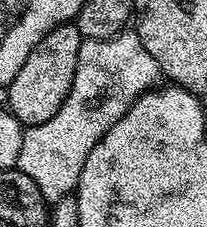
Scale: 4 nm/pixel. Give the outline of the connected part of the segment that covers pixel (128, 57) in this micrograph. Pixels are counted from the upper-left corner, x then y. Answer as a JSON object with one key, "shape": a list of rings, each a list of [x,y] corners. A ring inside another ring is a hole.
{"shape":[[[134,29],[123,30],[109,40],[83,41],[81,52],[77,52],[77,72],[73,72],[73,88],[69,88],[69,96],[65,96],[65,104],[61,104],[53,120],[24,129],[17,169],[25,172],[25,176],[30,176],[33,184],[41,188],[41,196],[45,196],[48,204],[57,203],[63,198],[74,195],[89,152],[93,152],[93,148],[105,136],[105,132],[109,132],[109,128],[113,128],[113,124],[117,124],[117,120],[125,116],[128,108],[141,95],[148,93],[160,78],[157,60],[153,60],[153,56],[145,52],[145,44],[141,44],[139,35]]]}

